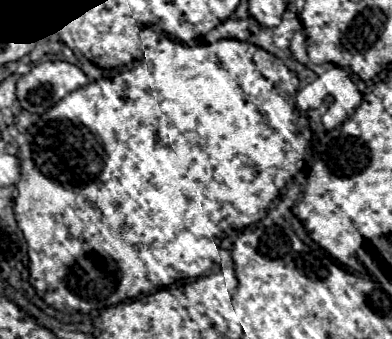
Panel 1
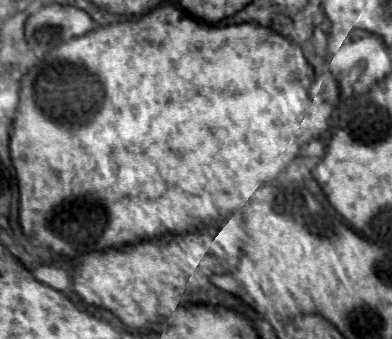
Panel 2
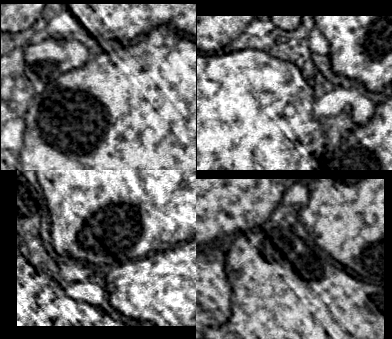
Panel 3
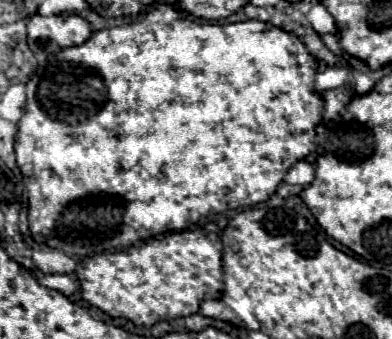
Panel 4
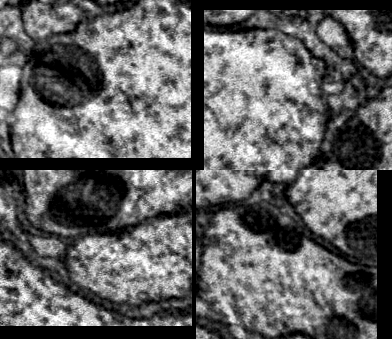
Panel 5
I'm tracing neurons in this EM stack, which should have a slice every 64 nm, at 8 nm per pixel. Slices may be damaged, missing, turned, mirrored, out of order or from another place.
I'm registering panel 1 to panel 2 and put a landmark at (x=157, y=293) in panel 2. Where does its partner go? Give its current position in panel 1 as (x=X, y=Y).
(x=176, y=337)

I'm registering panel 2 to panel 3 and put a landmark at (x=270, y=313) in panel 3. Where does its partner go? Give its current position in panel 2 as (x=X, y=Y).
(x=275, y=264)

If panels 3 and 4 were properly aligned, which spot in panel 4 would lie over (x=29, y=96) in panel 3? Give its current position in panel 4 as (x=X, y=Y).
(x=30, y=71)

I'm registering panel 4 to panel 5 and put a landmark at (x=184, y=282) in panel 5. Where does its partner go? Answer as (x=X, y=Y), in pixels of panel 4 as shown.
(x=189, y=296)

